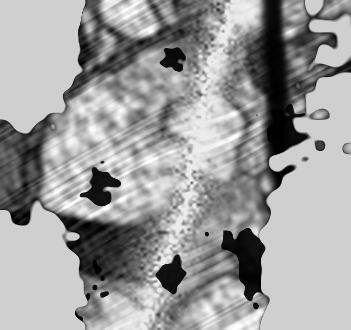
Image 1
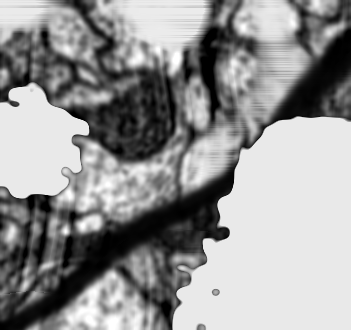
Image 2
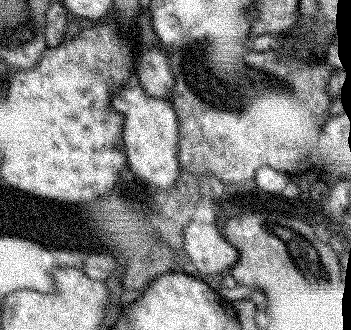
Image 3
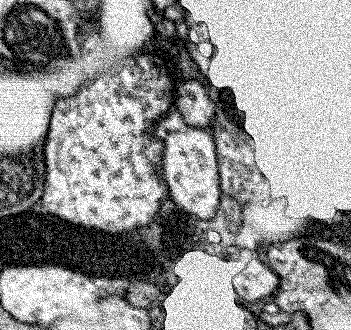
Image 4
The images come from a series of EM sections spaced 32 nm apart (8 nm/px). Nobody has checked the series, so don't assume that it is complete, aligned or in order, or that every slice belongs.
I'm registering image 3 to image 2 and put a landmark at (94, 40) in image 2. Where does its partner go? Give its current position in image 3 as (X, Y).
(250, 12)

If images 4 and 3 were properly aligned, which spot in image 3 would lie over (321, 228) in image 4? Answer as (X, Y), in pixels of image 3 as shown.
(281, 203)

